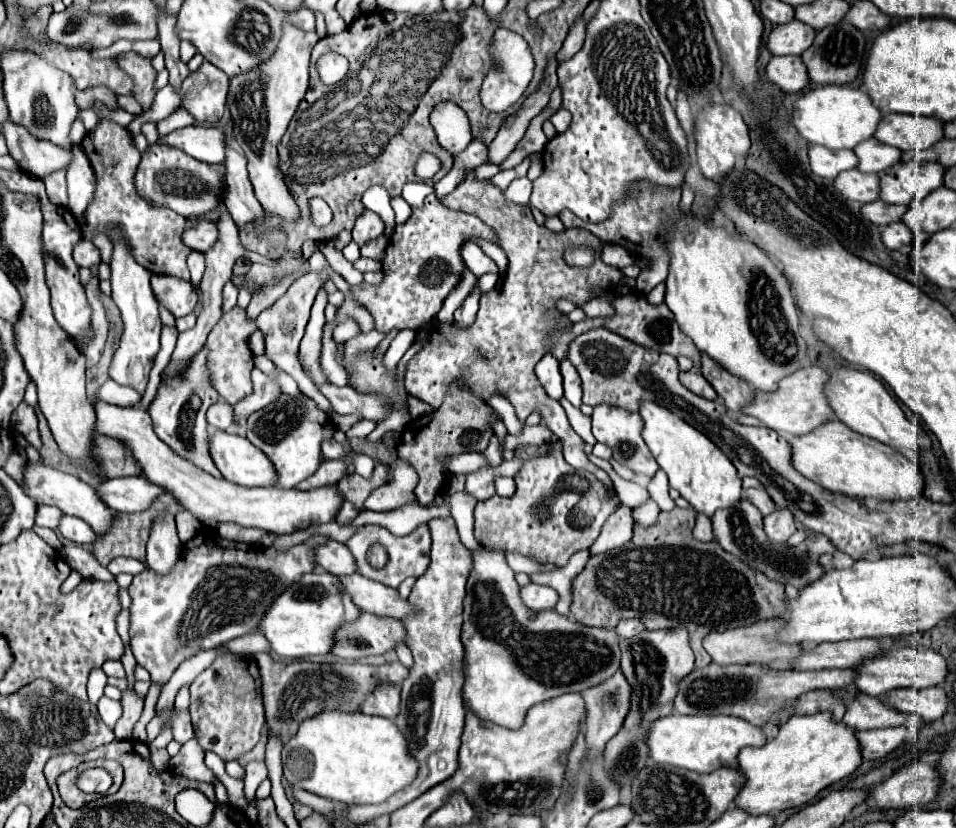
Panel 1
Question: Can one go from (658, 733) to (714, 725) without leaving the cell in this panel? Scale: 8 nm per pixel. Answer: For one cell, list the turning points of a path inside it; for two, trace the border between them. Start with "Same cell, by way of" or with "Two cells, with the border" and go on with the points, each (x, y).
Same cell, by way of (672, 740)

